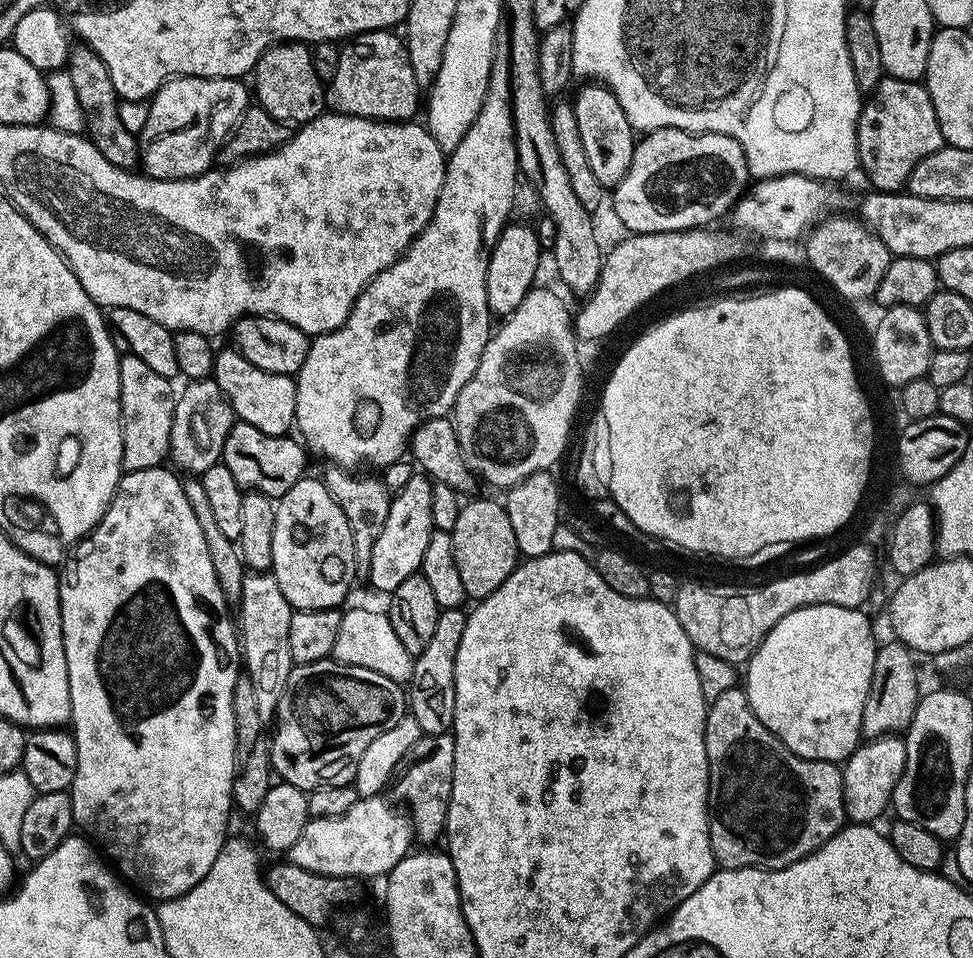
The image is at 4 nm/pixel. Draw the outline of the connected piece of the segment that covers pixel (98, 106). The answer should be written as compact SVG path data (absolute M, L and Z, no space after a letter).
M87 46L73 47L68 54L66 73L68 80L74 82L74 90L78 102L84 111L86 135L92 144L106 158L106 162L114 162L119 168L135 169L140 164L140 145L137 133L126 129L119 117L119 103L114 82L110 79L110 70L106 70L106 62L94 54Z

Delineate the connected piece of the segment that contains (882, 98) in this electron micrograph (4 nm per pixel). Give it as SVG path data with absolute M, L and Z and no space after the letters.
M888 76L863 101L856 141L860 155L859 167L864 168L871 187L878 192L898 192L907 185L910 174L922 158L945 147L944 135L934 114L934 102L927 87L914 80Z

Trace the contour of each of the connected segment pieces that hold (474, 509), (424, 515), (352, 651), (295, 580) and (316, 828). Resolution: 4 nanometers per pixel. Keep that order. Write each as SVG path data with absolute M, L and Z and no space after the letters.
M472 500L461 507L458 522L451 530L454 542L454 563L462 578L462 590L469 601L485 600L516 569L521 559L518 542L514 542L514 529L510 526L510 514L503 503L496 500Z
M413 474L410 482L395 493L390 506L390 514L386 514L386 524L374 542L374 550L370 554L370 574L367 583L372 583L378 591L391 594L406 582L406 578L417 575L420 571L422 554L426 554L426 542L430 542L433 534L432 515L430 514L430 498L433 481L423 474Z
M352 608L343 613L331 659L346 666L366 666L366 670L374 670L401 686L407 685L414 670L414 658L406 646L402 646L398 634L394 634L390 618L383 611L375 612L372 608Z
M305 478L300 480L285 496L279 497L274 518L274 554L270 569L278 586L282 586L282 594L286 594L286 602L292 609L318 610L319 608L340 608L352 588L352 580L356 576L354 562L354 538L350 534L350 522L346 522L346 514L342 514L342 506L334 502L330 490L326 490L323 479Z
M383 795L357 798L346 814L311 817L298 842L288 848L287 863L302 866L302 870L310 870L319 876L387 877L400 859L408 855L414 837L407 815L384 799Z

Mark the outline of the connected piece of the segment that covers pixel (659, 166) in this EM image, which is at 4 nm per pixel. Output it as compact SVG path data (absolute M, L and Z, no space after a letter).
M660 128L637 143L630 170L610 192L610 208L632 234L642 232L687 232L689 228L712 226L719 216L727 217L749 187L750 177L744 148L734 137L713 132L683 132Z

